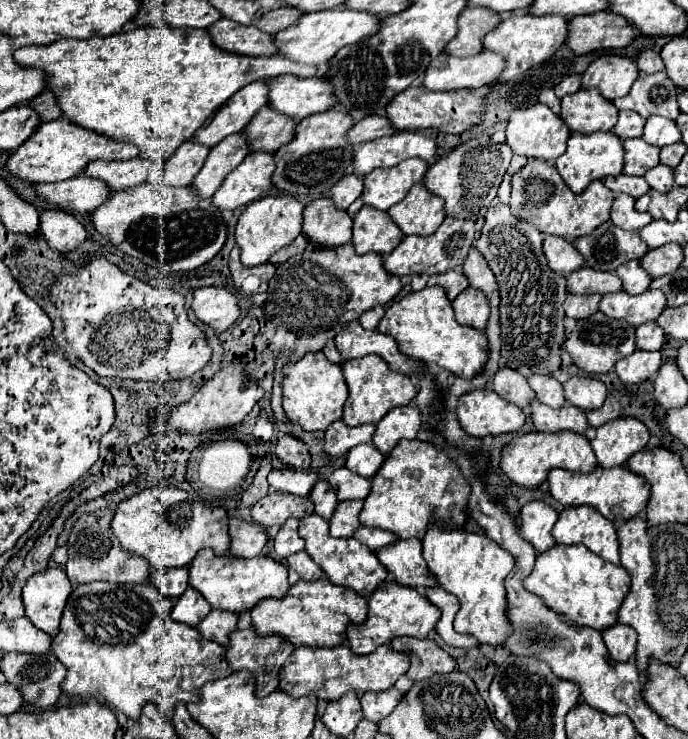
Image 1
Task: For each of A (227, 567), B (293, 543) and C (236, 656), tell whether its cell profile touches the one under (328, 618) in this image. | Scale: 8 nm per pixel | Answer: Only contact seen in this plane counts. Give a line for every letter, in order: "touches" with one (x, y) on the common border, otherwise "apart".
A: touches (271, 599)
B: apart
C: touches (274, 634)

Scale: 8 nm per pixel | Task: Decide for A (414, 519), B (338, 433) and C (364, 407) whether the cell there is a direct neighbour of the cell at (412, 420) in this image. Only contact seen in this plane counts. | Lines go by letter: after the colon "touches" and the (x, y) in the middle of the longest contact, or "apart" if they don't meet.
A: touches (397, 444)
B: touches (374, 433)
C: touches (394, 408)

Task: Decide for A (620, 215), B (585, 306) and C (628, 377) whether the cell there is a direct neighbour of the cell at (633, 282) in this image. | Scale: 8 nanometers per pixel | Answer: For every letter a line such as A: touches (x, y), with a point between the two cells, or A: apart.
A: apart
B: apart
C: apart

